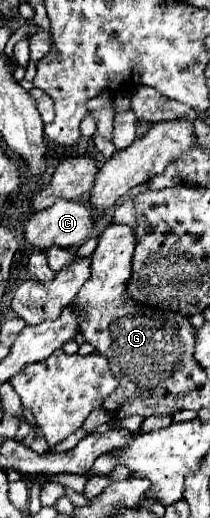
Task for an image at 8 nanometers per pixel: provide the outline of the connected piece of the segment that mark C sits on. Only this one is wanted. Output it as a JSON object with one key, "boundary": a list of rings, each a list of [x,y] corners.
{"boundary":[[[59,198],[53,206],[31,214],[25,224],[25,240],[37,250],[45,250],[51,244],[63,248],[81,246],[89,238],[91,226],[91,206]]]}

